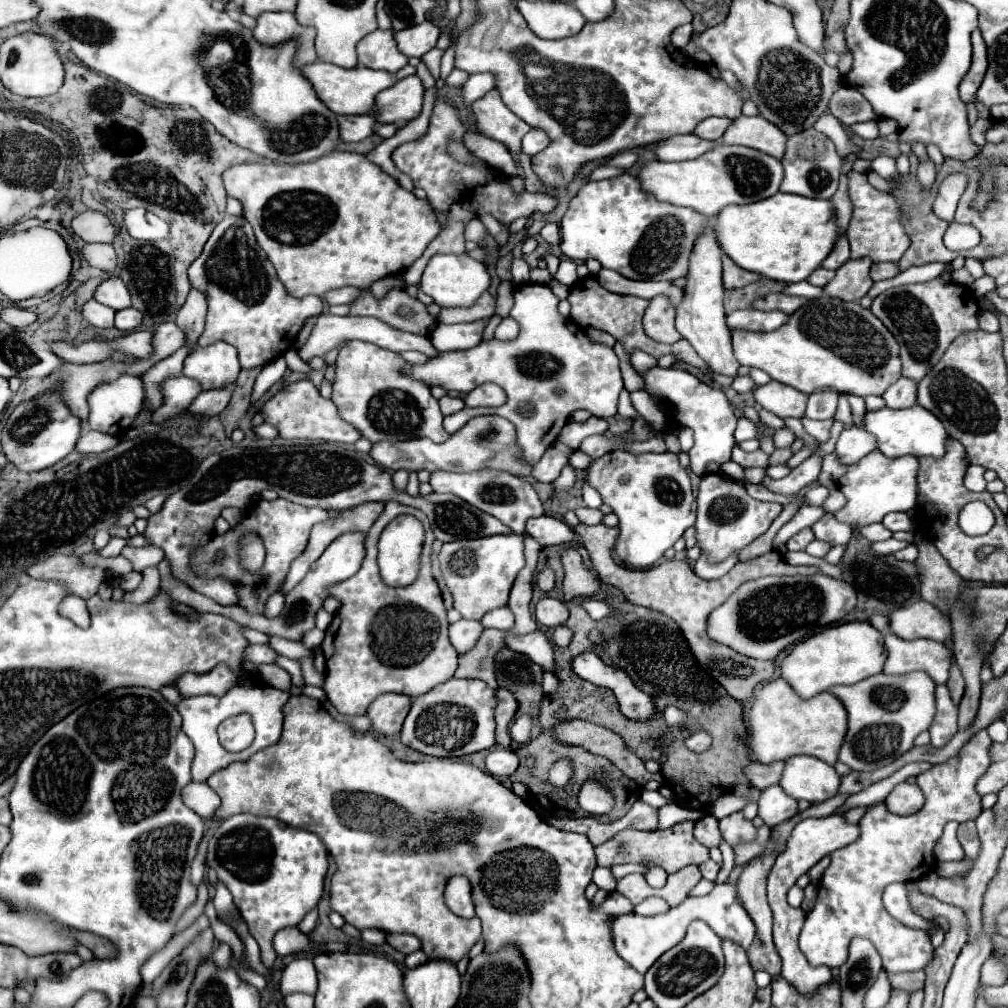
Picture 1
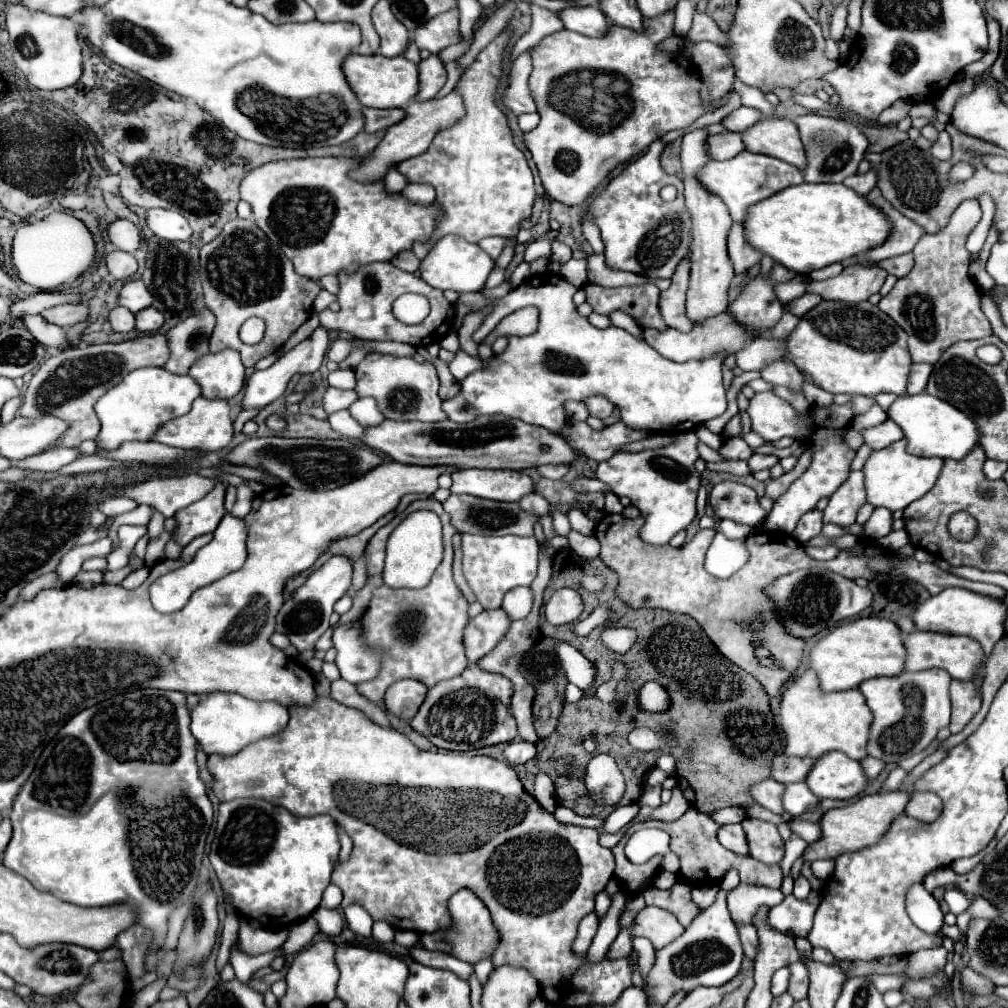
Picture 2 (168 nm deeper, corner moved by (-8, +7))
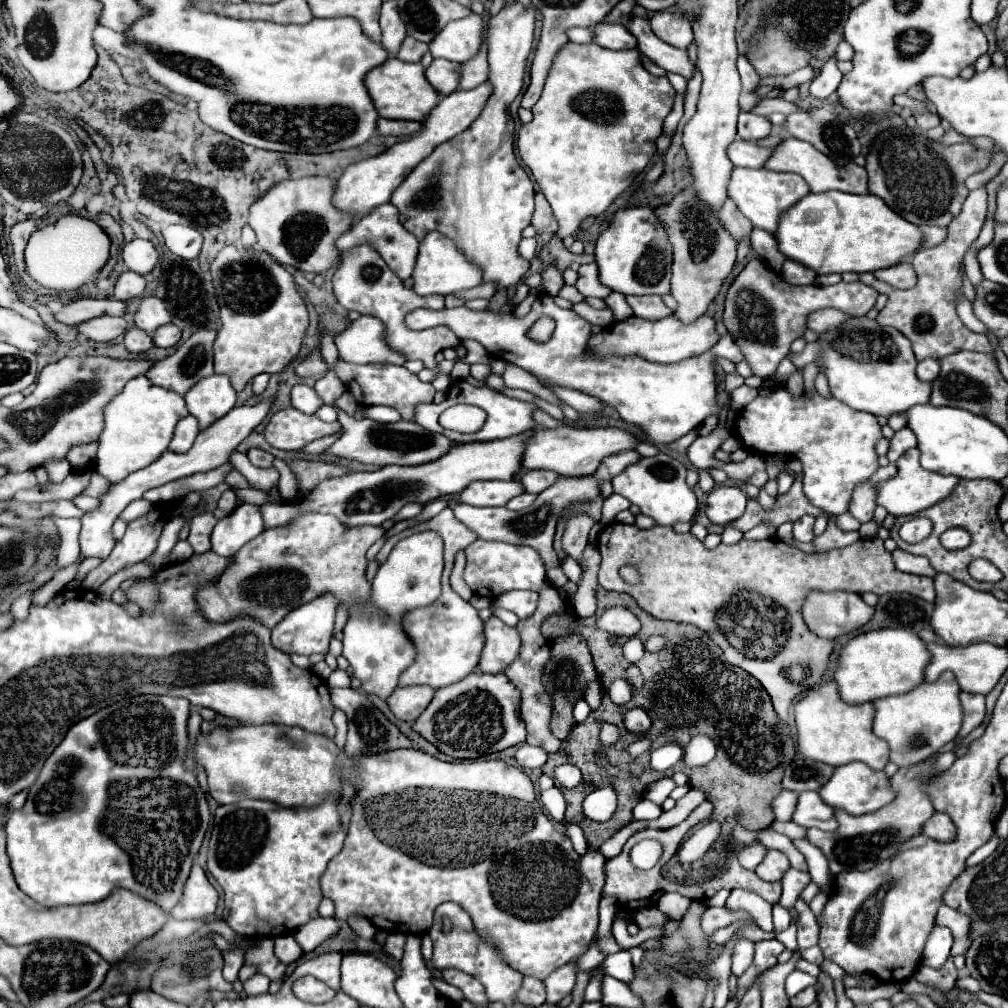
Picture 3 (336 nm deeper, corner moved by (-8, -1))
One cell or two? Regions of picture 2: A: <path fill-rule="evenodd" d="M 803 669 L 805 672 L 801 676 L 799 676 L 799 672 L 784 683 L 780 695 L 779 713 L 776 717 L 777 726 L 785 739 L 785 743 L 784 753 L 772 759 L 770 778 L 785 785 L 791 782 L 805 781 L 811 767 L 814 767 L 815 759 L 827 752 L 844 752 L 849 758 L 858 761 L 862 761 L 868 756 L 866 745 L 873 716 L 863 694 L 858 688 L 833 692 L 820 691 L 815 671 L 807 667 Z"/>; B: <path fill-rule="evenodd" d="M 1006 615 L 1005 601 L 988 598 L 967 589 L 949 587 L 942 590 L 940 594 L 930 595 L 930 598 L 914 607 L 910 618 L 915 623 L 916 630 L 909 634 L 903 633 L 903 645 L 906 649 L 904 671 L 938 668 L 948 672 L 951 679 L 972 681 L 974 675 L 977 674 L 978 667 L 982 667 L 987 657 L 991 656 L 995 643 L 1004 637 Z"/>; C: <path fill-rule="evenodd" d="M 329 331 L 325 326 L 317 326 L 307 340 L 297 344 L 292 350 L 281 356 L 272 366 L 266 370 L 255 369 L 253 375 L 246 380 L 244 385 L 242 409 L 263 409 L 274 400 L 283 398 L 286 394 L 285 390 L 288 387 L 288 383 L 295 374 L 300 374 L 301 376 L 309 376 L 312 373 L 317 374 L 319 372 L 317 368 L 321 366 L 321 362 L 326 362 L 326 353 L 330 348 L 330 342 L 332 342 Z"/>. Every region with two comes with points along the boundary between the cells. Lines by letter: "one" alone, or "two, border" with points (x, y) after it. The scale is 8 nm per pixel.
A: two, border (782, 754), (808, 756), (814, 759)
B: two, border (916, 630), (969, 635), (978, 642), (986, 657)
C: one

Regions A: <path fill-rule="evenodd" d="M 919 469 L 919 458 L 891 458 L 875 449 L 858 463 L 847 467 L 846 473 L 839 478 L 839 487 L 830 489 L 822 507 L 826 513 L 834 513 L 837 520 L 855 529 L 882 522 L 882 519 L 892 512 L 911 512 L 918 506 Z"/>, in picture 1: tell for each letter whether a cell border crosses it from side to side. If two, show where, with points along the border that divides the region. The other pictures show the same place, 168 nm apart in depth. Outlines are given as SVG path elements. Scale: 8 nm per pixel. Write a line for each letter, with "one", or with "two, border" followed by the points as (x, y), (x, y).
A: two, border (839, 487), (846, 502), (834, 514)

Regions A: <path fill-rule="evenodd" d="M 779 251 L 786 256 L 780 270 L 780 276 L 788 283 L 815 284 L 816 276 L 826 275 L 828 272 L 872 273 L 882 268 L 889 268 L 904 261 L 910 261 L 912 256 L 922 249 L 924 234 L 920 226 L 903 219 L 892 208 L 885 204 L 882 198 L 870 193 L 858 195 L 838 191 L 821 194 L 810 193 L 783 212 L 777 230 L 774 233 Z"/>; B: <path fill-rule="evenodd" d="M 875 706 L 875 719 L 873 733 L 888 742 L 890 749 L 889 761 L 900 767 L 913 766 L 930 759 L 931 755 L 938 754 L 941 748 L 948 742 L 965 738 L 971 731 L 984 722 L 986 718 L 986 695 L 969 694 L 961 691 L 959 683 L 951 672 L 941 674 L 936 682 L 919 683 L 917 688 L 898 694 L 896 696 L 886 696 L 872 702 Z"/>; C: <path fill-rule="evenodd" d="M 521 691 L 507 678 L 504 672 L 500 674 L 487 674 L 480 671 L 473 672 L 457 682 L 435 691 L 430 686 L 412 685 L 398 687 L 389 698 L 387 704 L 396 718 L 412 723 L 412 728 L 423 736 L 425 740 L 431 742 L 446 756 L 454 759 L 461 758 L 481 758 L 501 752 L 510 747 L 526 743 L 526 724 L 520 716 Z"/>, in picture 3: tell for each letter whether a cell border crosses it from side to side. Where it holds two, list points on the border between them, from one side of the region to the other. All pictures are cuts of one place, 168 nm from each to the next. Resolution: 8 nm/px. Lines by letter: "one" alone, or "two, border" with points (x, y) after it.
A: two, border (786, 259), (795, 259), (811, 268), (817, 275)
B: two, border (962, 691), (959, 694), (959, 701), (962, 707), (962, 724), (957, 734), (958, 738)
C: two, border (436, 691), (426, 708), (413, 723)

